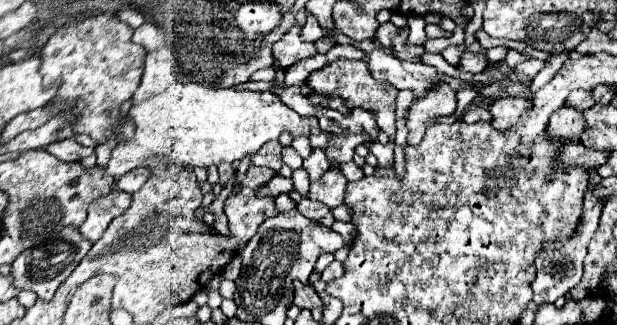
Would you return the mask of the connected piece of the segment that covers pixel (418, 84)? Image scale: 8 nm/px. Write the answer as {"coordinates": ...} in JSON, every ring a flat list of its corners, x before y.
{"coordinates":[[373,49,367,55,367,67,377,81,389,81,397,89,411,89,417,97,423,97,423,93,427,93,427,89,435,85,435,77,443,77,455,91,467,85,465,81,447,77,425,63,411,65,407,61,395,61,395,57,385,53,383,49]]}

